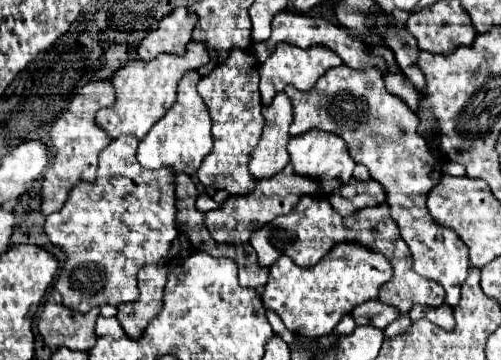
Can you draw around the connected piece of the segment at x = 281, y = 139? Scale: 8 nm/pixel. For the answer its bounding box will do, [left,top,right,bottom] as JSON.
[249,93,293,179]

